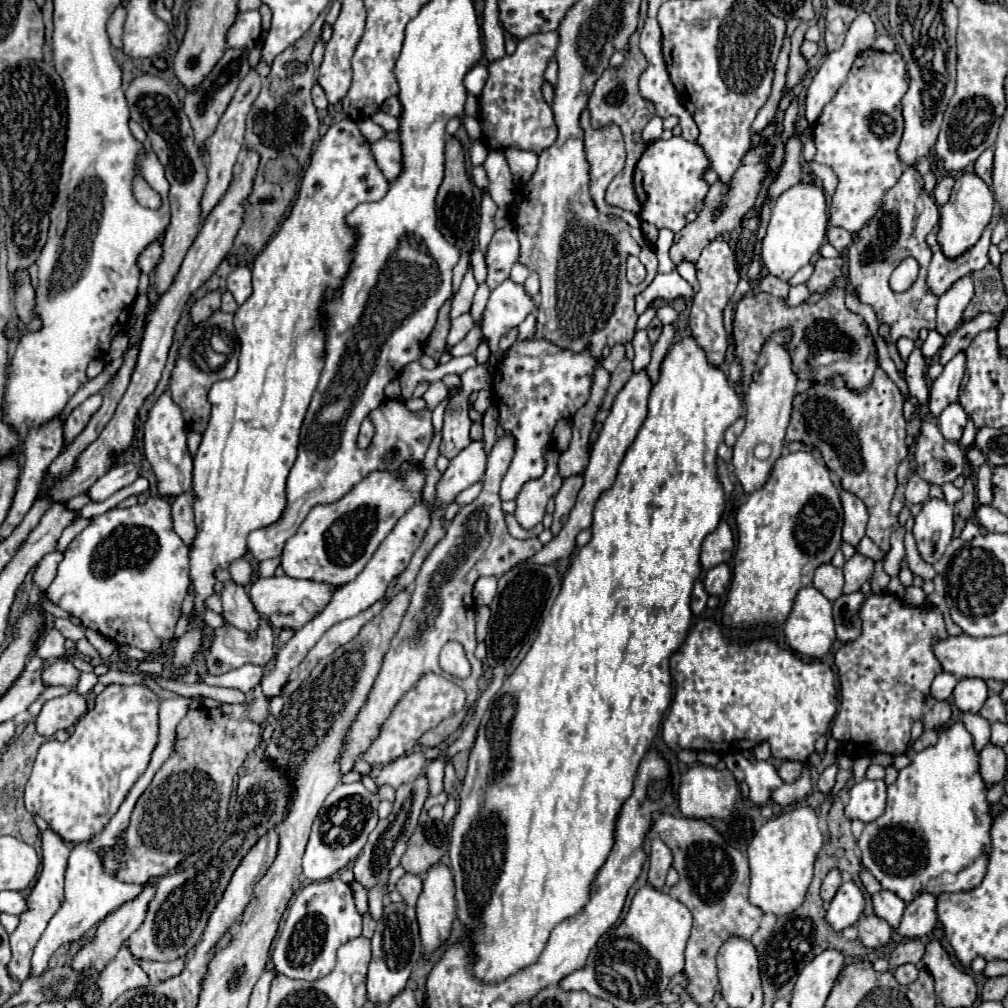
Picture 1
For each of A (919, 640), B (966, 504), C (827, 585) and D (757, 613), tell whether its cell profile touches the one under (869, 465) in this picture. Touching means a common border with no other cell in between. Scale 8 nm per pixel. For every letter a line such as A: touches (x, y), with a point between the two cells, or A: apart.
A: apart
B: apart
C: apart
D: touches (829, 469)

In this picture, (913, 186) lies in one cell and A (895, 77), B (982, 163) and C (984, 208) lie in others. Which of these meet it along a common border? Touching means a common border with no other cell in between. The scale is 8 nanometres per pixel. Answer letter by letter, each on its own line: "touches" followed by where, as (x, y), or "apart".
A: touches (880, 203)
B: apart
C: touches (939, 215)

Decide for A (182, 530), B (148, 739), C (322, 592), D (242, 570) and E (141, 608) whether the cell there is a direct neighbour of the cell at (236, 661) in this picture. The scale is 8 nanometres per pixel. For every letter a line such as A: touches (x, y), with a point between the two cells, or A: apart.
A: apart
B: apart
C: touches (268, 622)
D: apart
E: apart

